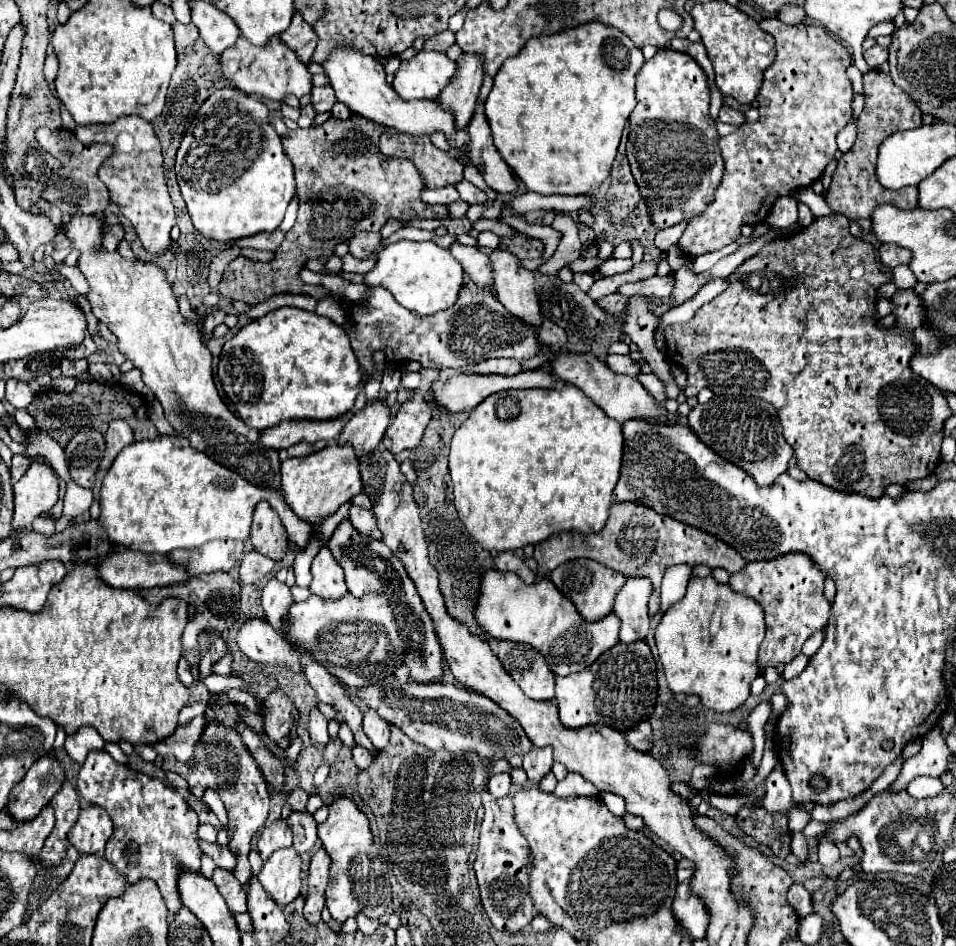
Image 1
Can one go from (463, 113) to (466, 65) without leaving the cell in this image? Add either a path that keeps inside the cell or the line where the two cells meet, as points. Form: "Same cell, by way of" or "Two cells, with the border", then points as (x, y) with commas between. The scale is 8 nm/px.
Same cell, by way of (462, 109)

